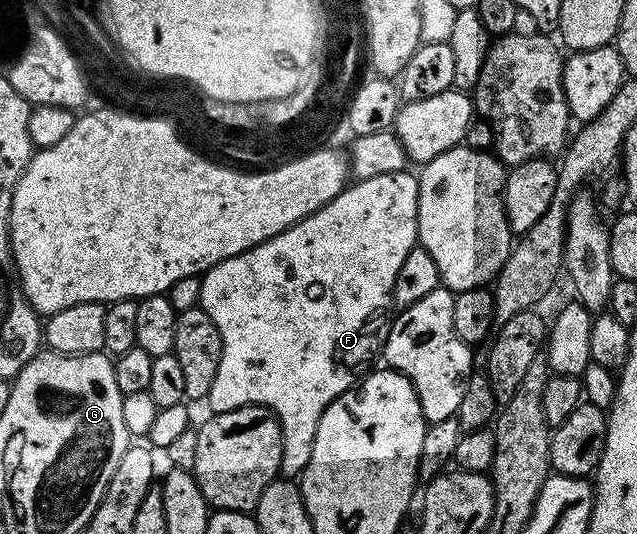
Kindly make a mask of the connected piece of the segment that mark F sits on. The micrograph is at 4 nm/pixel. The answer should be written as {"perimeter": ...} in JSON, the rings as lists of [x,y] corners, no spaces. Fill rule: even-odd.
{"perimeter":[[[412,172],[392,173],[391,175],[375,175],[375,179],[357,181],[342,189],[341,194],[331,199],[319,211],[302,221],[296,221],[290,229],[284,229],[279,235],[269,237],[263,243],[251,247],[234,257],[223,259],[217,265],[211,266],[201,277],[201,303],[199,308],[211,315],[215,327],[219,327],[219,335],[223,339],[223,359],[219,359],[219,371],[215,375],[215,383],[207,398],[207,405],[213,413],[222,413],[238,409],[244,405],[265,405],[281,424],[283,435],[283,455],[281,456],[281,473],[286,478],[293,479],[304,473],[311,459],[311,451],[315,447],[315,431],[319,431],[319,419],[323,419],[323,411],[339,395],[354,388],[366,373],[370,372],[373,360],[382,356],[385,340],[391,324],[391,309],[393,305],[393,288],[395,274],[407,259],[407,251],[418,244],[417,240],[417,182],[418,178]]]}

